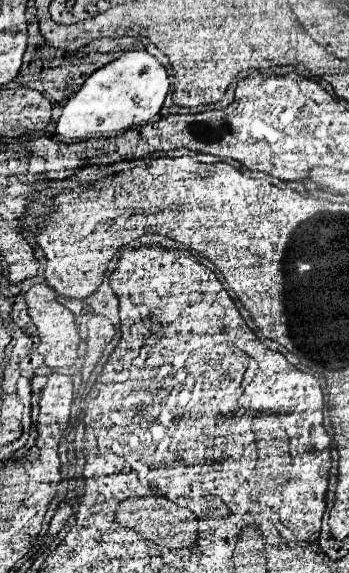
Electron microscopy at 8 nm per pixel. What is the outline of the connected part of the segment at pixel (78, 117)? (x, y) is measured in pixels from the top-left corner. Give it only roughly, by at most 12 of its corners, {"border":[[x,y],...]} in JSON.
{"border":[[146,50],[88,76],[56,134],[122,134],[158,116],[170,76]]}

